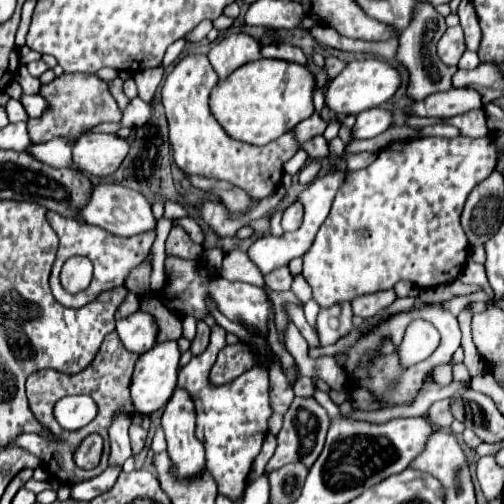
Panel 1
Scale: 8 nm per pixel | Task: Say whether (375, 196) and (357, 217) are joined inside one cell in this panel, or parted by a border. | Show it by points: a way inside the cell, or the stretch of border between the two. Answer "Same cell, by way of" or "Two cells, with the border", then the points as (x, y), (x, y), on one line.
Same cell, by way of (358, 225)

